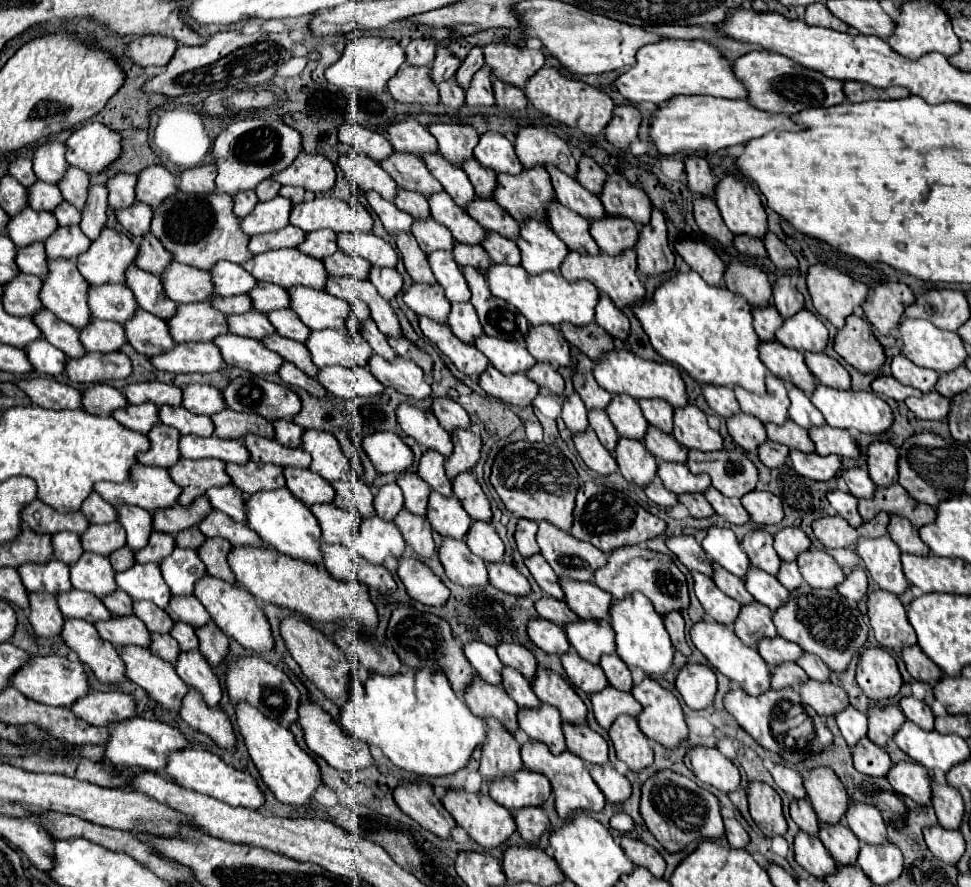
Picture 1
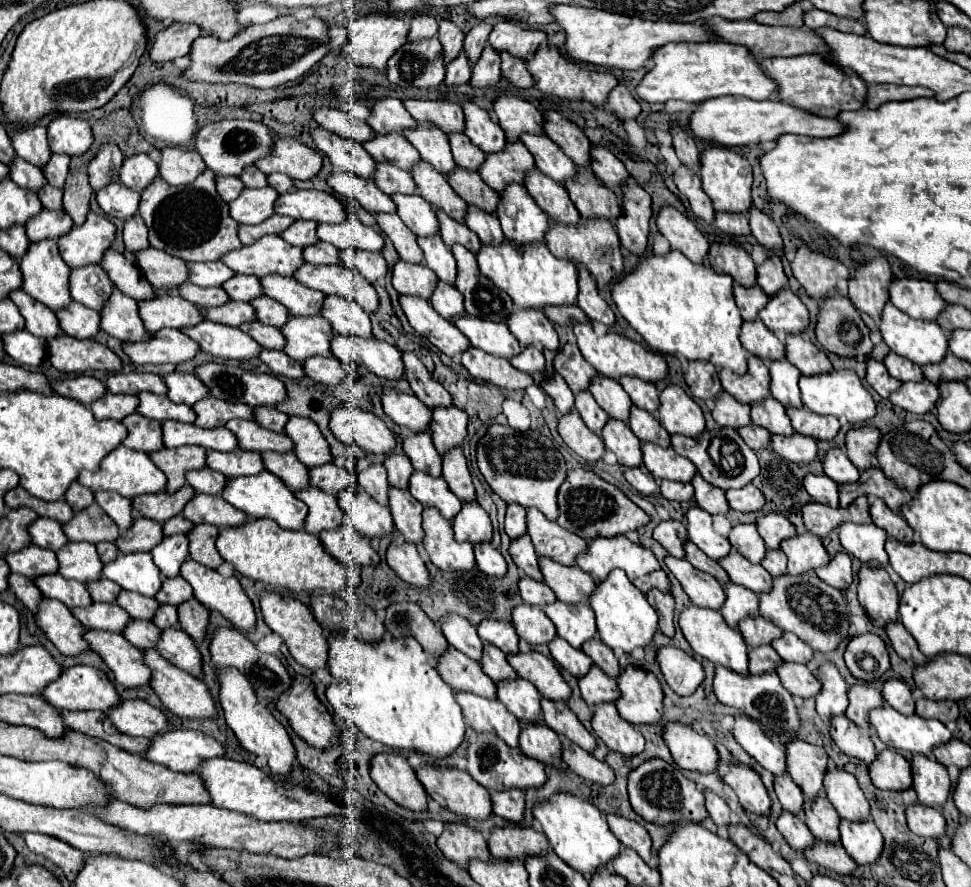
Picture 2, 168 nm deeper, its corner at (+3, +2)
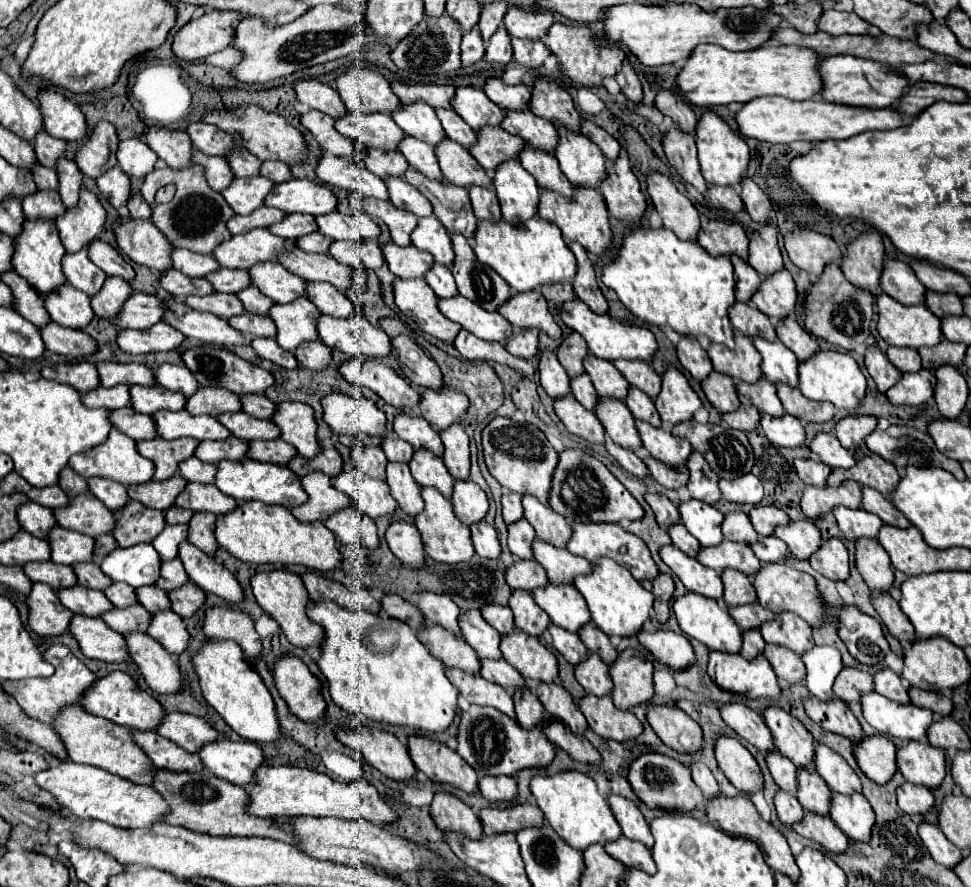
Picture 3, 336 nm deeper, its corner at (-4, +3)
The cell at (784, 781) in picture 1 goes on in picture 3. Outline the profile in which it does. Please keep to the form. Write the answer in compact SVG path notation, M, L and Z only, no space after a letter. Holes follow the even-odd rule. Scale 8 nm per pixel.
M725 703L721 707L721 717L739 737L755 745L761 753L775 749L771 733L767 731L763 717L755 713L751 707L743 703Z

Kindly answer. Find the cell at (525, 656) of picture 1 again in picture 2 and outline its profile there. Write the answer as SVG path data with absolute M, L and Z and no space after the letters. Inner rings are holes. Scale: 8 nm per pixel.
M484 620L478 626L478 634L484 642L494 644L496 648L500 648L506 656L518 654L518 634L514 630L512 624L508 622L498 622L498 620Z

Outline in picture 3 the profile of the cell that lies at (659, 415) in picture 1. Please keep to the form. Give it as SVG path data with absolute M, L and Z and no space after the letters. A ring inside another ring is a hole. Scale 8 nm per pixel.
M613 361L613 363L631 385L643 389L651 399L659 395L661 377L651 369L647 361Z

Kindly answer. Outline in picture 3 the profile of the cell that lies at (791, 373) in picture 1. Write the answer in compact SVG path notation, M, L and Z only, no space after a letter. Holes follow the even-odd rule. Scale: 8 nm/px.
M737 301L735 305L731 305L729 319L733 323L733 329L743 333L743 335L749 335L749 337L759 335L759 337L763 337L767 341L777 339L775 327L771 325L769 317L765 313L761 313L759 309L755 309L753 305L749 305L749 303Z

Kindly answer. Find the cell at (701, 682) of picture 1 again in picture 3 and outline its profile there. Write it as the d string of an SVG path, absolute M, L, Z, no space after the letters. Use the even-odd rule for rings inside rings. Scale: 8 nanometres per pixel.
M657 629L653 633L649 631L639 631L637 641L663 665L671 667L673 671L687 669L695 663L695 653L691 643L687 641L685 635L673 633L673 631L663 631Z

